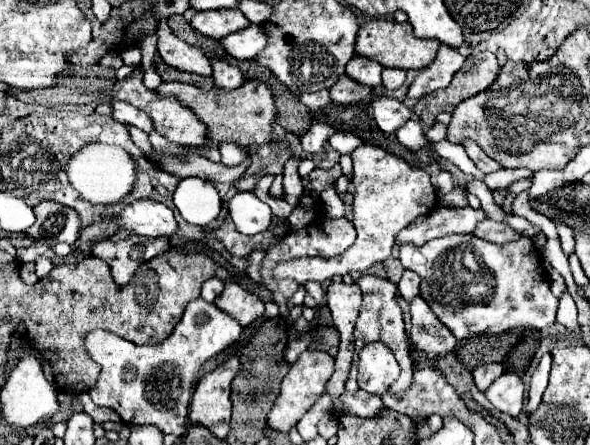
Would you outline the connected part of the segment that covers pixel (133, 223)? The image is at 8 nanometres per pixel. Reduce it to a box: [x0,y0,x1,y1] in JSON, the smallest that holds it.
[119,199,179,239]

